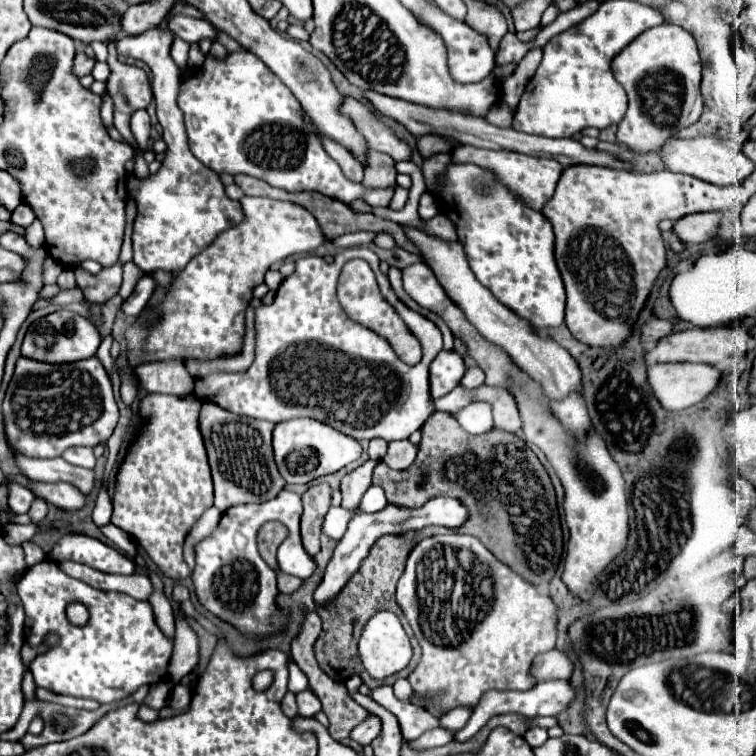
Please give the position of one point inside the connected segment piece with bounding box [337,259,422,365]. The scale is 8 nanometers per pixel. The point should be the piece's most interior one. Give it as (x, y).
(357, 291)

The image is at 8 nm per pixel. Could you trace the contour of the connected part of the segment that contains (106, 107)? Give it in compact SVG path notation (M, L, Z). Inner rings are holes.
M108 91L102 95L102 107L100 107L100 115L106 129L113 126L114 103L112 97L108 95Z

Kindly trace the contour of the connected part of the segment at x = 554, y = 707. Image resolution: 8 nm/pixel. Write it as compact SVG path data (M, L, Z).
M550 679L550 681L542 681L538 683L534 689L528 689L528 691L496 691L496 689L490 689L482 699L480 703L476 705L470 721L454 735L456 741L468 741L472 739L478 729L492 717L492 715L500 715L500 713L522 713L526 717L538 717L538 715L558 715L562 713L572 701L576 699L576 689L574 685L570 683L570 679Z

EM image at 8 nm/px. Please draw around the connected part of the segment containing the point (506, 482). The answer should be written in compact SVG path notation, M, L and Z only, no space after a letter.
M434 413L434 417L430 417L430 421L426 421L426 425L422 427L422 441L420 441L420 449L418 449L418 457L416 461L404 469L404 471L392 471L388 469L384 463L378 463L378 467L374 469L374 477L372 477L372 485L378 485L384 489L386 493L386 499L390 503L420 503L424 505L428 499L432 497L454 497L454 499L460 499L466 507L468 507L468 519L466 519L466 525L468 525L468 533L474 535L476 539L480 539L492 553L494 557L498 557L504 565L508 565L510 569L514 569L516 573L520 573L520 577L526 577L526 581L534 583L534 585L548 585L550 579L554 577L554 571L560 563L560 557L562 557L562 545L564 545L564 539L562 539L562 525L560 525L560 513L558 513L558 501L556 501L556 491L552 487L552 481L546 473L546 469L542 467L542 463L538 461L538 457L534 455L534 451L522 441L518 439L514 433L508 433L508 431L502 431L502 429L496 429L492 427L488 433L484 435L470 435L466 433L458 421L450 415L450 413Z

